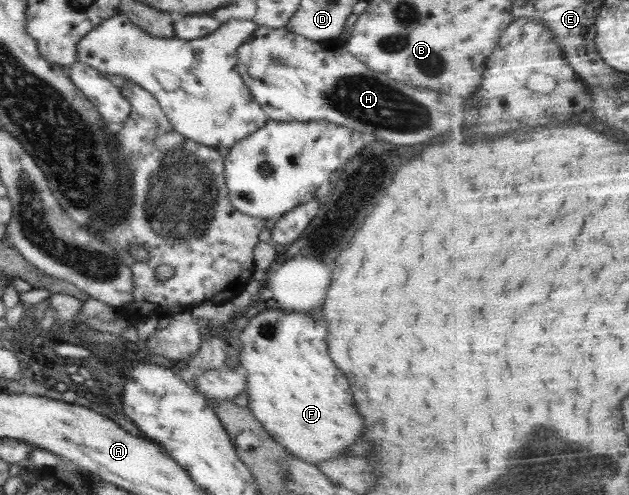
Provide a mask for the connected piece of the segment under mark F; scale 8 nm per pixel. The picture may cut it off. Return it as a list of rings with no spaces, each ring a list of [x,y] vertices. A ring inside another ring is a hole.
[[[270,309],[250,318],[246,328],[239,334],[242,343],[240,362],[246,368],[247,408],[274,441],[283,445],[290,455],[316,466],[322,461],[344,455],[350,445],[360,439],[364,429],[362,415],[350,397],[350,383],[328,355],[326,333],[328,331],[324,323],[314,321],[310,315],[292,315],[288,311]]]

